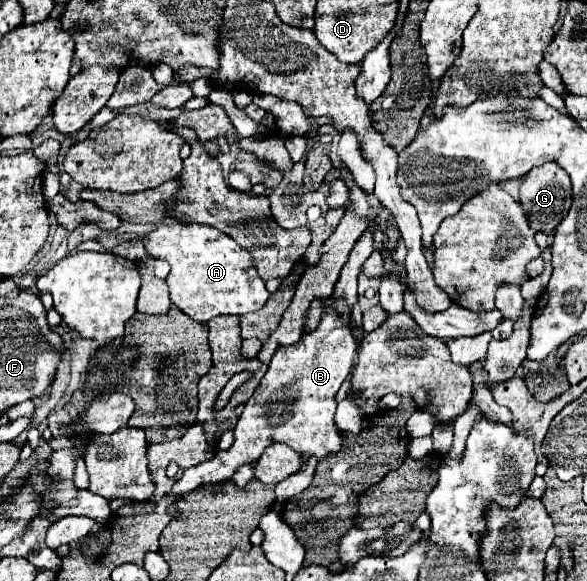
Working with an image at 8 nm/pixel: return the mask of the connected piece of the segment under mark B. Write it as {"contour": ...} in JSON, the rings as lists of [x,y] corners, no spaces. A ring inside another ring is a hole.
{"contour":[[[333,310],[323,314],[319,328],[307,334],[307,338],[301,338],[291,346],[279,346],[257,390],[245,402],[245,410],[233,430],[235,440],[231,448],[218,450],[211,460],[187,468],[171,492],[181,496],[201,484],[225,482],[239,466],[257,462],[263,450],[273,442],[289,444],[301,456],[301,470],[307,466],[309,458],[323,460],[327,454],[337,452],[341,448],[341,436],[333,422],[337,408],[335,394],[351,370],[355,352],[357,342],[353,340],[349,320]]]}

